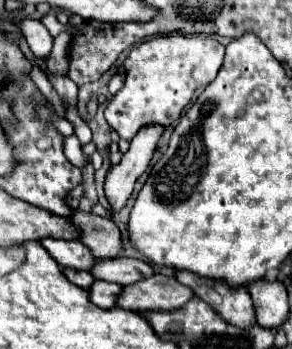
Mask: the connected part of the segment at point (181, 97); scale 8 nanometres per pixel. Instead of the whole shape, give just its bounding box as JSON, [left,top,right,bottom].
[104,35,224,141]

